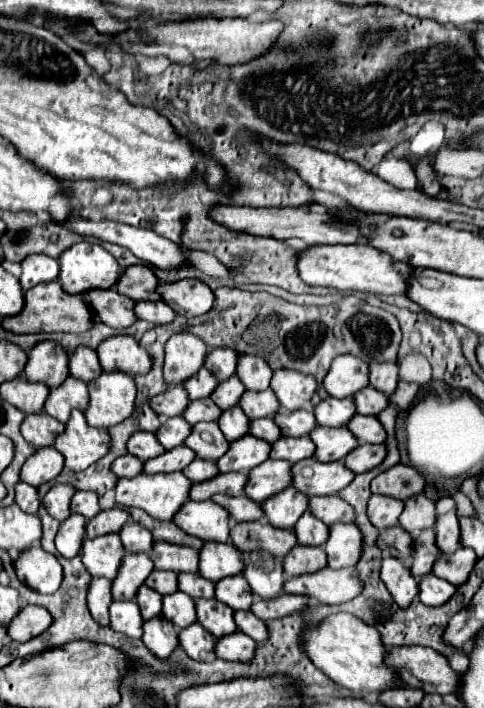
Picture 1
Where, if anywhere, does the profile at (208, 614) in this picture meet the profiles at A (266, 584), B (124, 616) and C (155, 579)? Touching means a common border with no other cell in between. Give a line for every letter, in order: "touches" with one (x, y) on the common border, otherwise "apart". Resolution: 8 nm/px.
A: apart
B: apart
C: apart

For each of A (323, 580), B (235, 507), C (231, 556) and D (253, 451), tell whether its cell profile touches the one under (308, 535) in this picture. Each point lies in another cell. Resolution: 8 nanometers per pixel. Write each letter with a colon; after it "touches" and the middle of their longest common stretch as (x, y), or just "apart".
A: apart
B: apart
C: apart
D: apart

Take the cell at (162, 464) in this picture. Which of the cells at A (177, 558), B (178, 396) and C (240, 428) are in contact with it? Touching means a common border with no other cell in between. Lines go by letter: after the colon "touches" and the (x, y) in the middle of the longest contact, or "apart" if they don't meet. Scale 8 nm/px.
A: apart
B: apart
C: apart

